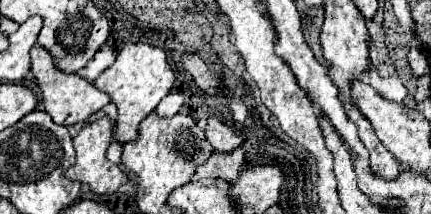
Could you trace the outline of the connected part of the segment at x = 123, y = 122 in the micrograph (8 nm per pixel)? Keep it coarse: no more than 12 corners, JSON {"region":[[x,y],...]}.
{"region":[[125,44],[95,82],[117,104],[115,138],[139,124],[175,84],[163,48]]}

